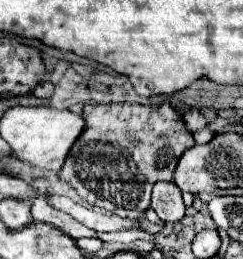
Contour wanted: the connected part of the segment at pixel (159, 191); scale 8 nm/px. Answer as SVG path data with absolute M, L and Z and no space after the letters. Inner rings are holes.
M160 181L152 189L152 209L162 221L180 221L184 217L184 201L182 191L176 189L172 181Z

